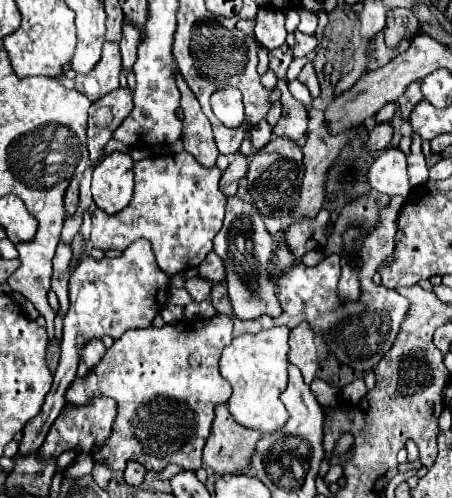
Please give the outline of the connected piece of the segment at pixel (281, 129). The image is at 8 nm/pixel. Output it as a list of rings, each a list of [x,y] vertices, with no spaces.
[[[285,83],[279,89],[281,89],[283,113],[281,113],[279,123],[273,127],[273,135],[275,137],[299,139],[307,131],[307,107],[291,97],[291,93],[289,93]]]

